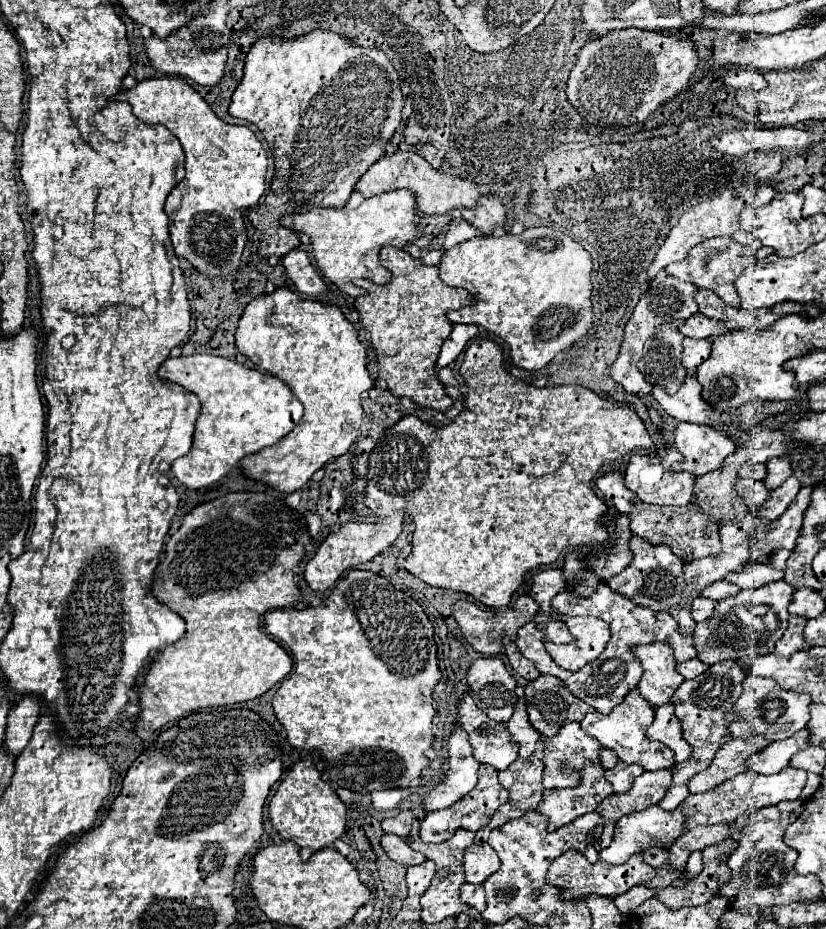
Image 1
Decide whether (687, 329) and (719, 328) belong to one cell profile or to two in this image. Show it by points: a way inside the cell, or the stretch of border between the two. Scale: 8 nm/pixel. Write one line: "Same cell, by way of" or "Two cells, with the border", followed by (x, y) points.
Same cell, by way of (703, 329)

